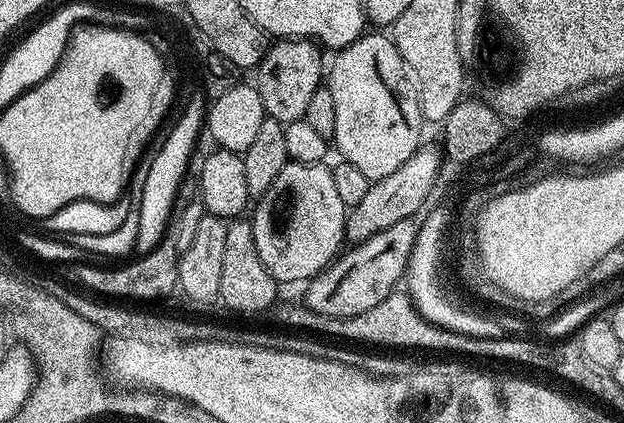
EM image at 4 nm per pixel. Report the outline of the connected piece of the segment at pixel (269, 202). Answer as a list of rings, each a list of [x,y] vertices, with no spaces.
[[[287,161],[253,211],[256,253],[260,253],[268,273],[282,285],[302,285],[325,271],[335,262],[334,254],[346,239],[348,208],[340,201],[331,168],[322,163]]]

